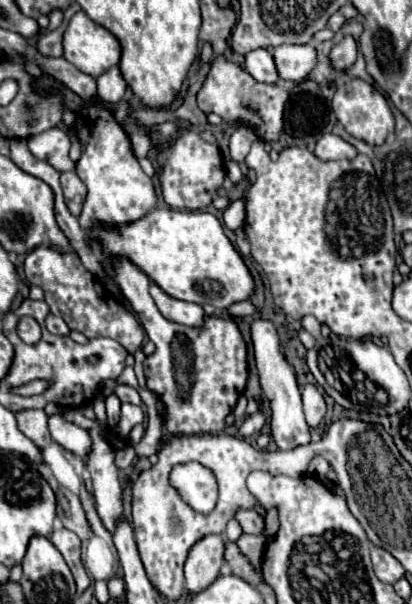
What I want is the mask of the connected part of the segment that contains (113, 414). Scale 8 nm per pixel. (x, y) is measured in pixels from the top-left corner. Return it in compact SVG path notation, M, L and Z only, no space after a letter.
M114 393L106 397L106 413L108 413L108 425L112 429L120 417L120 399Z

